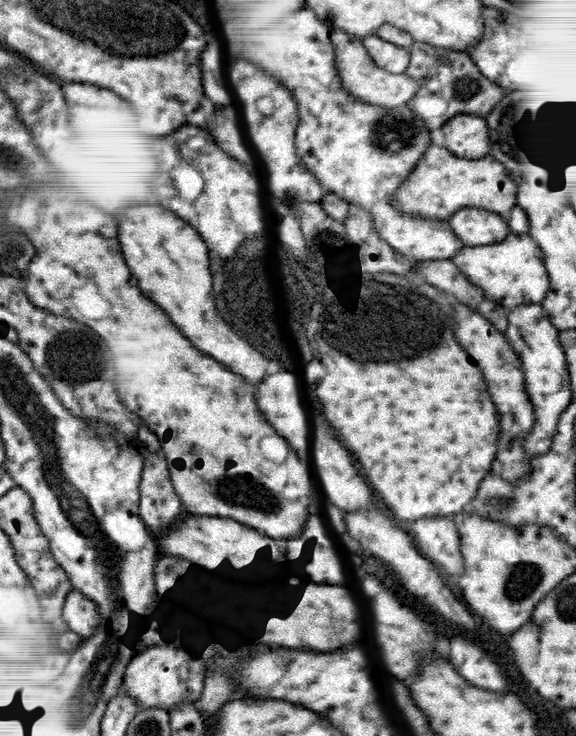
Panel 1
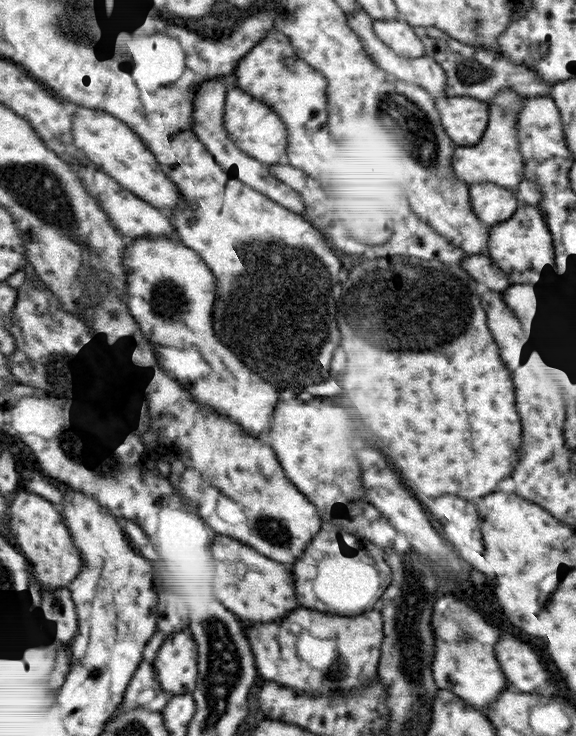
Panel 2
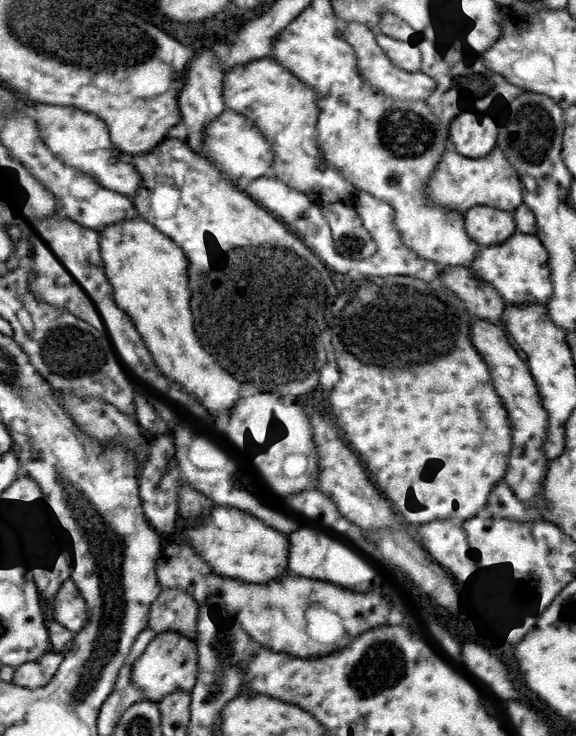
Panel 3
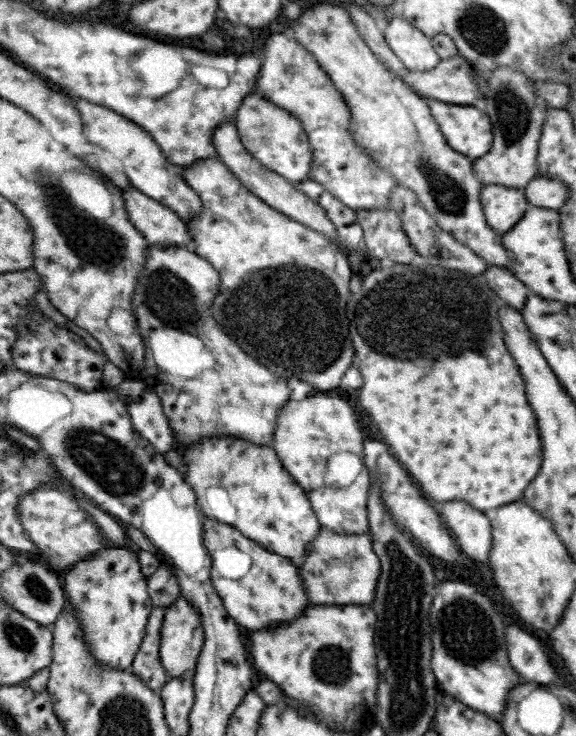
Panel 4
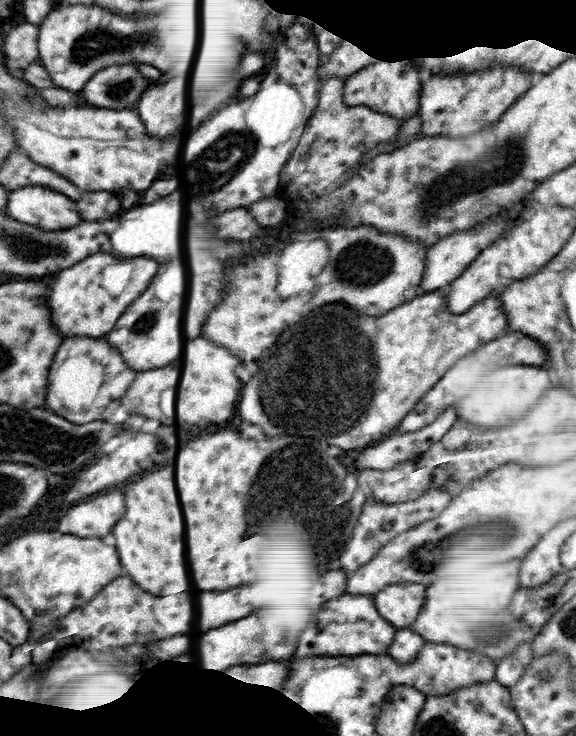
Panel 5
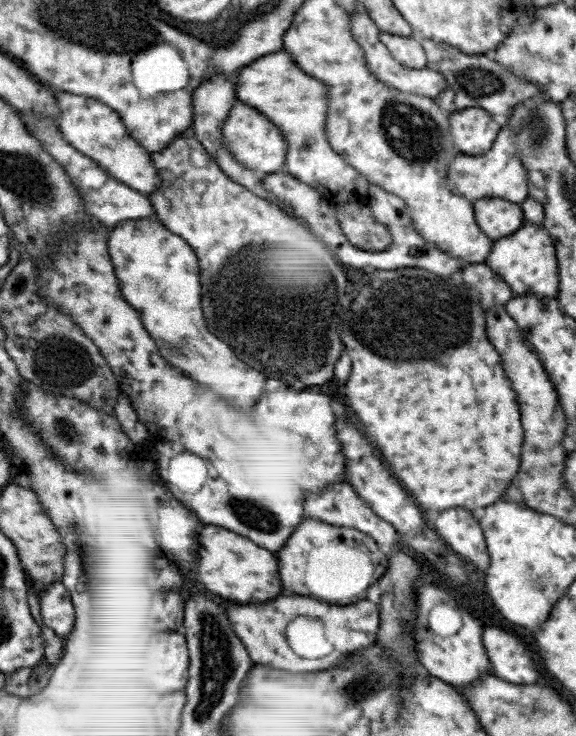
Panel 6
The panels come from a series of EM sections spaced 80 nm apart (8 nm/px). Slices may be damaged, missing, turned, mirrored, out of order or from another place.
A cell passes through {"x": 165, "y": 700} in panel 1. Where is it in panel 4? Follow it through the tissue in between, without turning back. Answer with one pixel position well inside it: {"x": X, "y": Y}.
{"x": 183, "y": 638}

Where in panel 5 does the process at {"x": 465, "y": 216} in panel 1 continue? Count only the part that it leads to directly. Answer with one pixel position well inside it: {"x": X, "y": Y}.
{"x": 400, "y": 602}

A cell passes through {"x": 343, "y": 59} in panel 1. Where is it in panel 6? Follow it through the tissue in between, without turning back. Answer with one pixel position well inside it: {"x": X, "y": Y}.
{"x": 426, "y": 82}

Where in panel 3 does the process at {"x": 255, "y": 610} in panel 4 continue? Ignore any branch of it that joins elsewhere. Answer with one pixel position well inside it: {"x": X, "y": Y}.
{"x": 236, "y": 544}

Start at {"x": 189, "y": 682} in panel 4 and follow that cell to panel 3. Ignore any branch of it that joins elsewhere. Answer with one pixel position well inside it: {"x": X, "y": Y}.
{"x": 176, "y": 711}

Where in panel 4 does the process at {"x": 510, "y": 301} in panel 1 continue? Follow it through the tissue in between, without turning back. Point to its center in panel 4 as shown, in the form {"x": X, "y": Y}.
{"x": 536, "y": 245}

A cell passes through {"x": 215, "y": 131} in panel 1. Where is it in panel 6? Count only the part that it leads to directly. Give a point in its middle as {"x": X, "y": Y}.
{"x": 259, "y": 144}

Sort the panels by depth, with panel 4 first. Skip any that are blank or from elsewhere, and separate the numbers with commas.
4, 5, 2, 6, 3, 1

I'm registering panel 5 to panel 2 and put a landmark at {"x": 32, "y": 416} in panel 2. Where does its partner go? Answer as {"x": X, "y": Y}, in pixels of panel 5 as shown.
{"x": 278, "y": 106}

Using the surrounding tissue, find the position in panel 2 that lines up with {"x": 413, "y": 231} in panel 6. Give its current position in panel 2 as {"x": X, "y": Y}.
{"x": 406, "y": 221}

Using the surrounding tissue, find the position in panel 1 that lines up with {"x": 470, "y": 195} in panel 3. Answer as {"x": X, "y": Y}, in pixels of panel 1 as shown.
{"x": 463, "y": 194}

